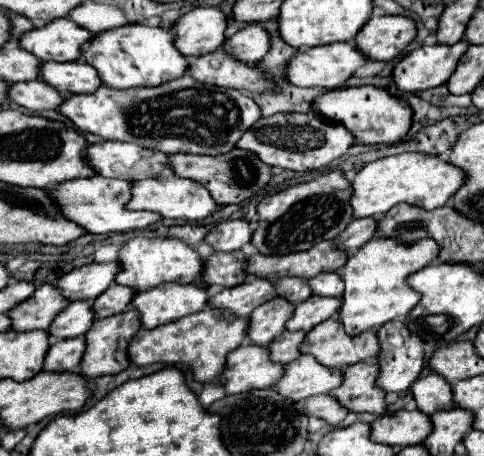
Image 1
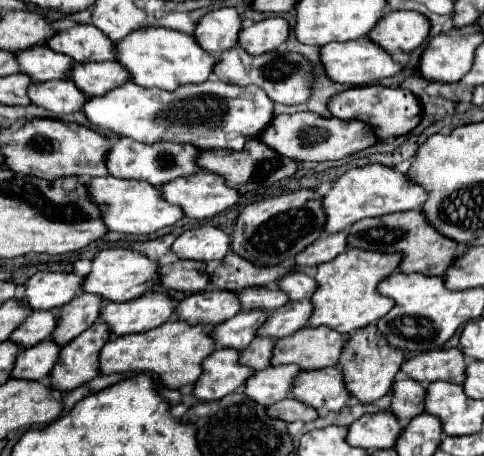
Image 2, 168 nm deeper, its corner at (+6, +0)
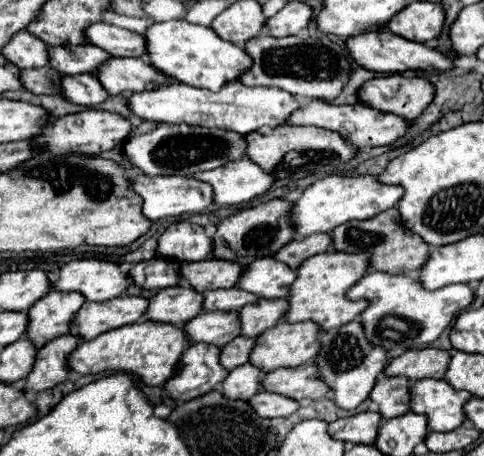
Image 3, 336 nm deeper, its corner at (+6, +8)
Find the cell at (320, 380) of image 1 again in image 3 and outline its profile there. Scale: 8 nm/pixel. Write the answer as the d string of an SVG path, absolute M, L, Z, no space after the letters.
M245 364L245 366L231 370L229 376L221 382L219 390L225 398L249 400L249 396L261 390L261 378L263 378L263 372L259 368Z

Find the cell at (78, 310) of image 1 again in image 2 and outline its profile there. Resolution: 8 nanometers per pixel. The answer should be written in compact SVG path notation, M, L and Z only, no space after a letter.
M51 310L45 312L31 312L27 322L23 322L13 334L11 340L23 344L23 348L35 346L43 340L49 340L57 326L57 314Z

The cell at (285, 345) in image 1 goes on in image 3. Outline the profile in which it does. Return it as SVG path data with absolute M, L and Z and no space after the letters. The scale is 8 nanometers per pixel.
M237 336L225 348L221 348L221 364L225 364L225 368L229 368L229 372L241 364L247 364L253 346L255 346L253 338Z

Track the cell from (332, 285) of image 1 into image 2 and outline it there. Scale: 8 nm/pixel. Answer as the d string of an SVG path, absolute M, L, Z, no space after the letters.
M295 270L291 274L287 274L283 280L277 282L277 286L289 294L291 300L305 300L309 296L313 296L313 288L317 288L317 280L313 280L313 276Z

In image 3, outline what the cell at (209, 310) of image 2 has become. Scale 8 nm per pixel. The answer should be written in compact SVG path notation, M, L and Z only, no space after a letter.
M169 286L149 298L149 308L145 310L147 320L181 326L189 322L203 310L203 294L195 292L191 286Z

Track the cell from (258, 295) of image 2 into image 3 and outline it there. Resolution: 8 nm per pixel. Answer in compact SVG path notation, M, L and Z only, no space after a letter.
M225 288L225 290L209 290L203 294L205 296L205 308L203 310L223 310L223 312L237 312L245 304L253 304L259 298L239 290L239 288Z

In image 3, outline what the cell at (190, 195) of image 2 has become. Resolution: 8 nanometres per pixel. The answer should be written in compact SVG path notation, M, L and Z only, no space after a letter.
M241 158L237 162L223 164L217 170L197 172L195 178L213 186L215 204L221 204L221 206L251 202L253 198L265 194L271 188L271 184L275 182L275 176L261 170L249 158Z

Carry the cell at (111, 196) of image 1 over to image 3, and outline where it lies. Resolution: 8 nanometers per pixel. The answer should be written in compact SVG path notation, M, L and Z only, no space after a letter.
M133 176L133 190L143 198L143 214L149 220L159 220L167 216L181 216L181 214L199 214L209 204L213 204L213 188L205 182L197 182L195 178L185 176Z

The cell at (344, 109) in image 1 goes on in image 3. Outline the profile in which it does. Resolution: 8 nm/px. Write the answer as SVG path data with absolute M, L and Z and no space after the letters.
M389 74L369 80L361 90L359 98L367 106L381 112L399 114L413 122L431 104L435 86L425 78L405 78L401 74Z

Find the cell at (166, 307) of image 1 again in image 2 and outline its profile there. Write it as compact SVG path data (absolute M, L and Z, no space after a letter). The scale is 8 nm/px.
M147 292L137 300L125 304L103 304L101 318L109 324L113 336L147 332L171 320L175 314L175 300L165 292Z

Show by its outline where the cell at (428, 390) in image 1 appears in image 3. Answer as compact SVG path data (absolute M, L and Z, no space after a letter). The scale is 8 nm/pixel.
M379 376L369 398L379 406L379 414L383 420L401 416L409 412L409 380Z

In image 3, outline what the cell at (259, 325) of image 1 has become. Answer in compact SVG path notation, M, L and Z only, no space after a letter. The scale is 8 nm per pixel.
M203 312L185 322L183 332L189 342L203 342L223 348L233 336L239 336L239 318L235 312Z

